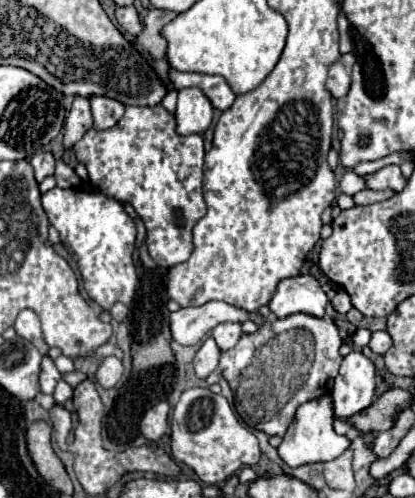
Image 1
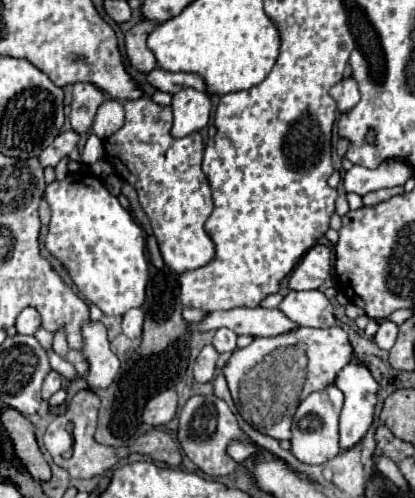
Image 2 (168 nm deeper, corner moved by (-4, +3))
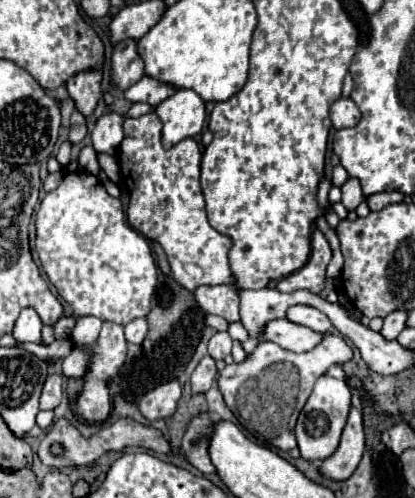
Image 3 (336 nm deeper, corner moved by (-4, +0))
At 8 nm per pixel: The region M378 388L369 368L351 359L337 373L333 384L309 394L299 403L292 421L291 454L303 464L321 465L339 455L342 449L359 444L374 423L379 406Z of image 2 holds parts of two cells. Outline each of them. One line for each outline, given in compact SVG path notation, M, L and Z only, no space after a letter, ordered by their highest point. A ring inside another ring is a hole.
M355 358L337 373L334 383L344 394L344 404L339 417L340 445L341 449L349 449L362 441L361 439L374 423L374 414L379 406L379 384L371 375L369 368L365 364L356 362Z
M330 384L324 390L315 391L299 403L292 421L291 454L308 465L321 465L341 453L339 417L344 404L344 394Z

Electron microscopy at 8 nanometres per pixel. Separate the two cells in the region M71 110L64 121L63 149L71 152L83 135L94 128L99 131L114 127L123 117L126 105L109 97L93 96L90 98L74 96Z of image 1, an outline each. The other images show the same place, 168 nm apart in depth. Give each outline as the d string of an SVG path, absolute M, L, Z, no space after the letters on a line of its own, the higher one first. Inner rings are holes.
M74 96L75 100L71 110L66 114L64 121L63 149L65 153L71 152L75 144L83 135L93 128L93 119L90 109L90 98Z
M90 97L90 109L93 119L93 128L99 131L114 127L121 120L125 112L126 105L110 99L109 97Z

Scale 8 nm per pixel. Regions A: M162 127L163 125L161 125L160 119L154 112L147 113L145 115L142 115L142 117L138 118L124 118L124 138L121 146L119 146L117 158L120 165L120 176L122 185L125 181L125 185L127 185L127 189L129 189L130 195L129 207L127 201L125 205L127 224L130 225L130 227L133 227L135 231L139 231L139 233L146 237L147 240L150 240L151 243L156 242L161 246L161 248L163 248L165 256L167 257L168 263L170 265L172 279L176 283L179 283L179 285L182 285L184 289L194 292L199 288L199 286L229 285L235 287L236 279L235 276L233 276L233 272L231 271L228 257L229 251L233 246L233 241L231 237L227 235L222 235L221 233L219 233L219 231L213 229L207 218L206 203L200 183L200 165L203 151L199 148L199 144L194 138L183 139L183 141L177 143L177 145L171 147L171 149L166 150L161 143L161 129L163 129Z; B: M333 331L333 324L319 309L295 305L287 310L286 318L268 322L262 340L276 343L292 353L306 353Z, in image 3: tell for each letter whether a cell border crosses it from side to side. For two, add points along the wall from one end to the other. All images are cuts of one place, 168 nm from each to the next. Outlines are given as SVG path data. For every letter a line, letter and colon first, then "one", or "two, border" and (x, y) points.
A: one
B: two, border (285, 318), (305, 326), (324, 334)

